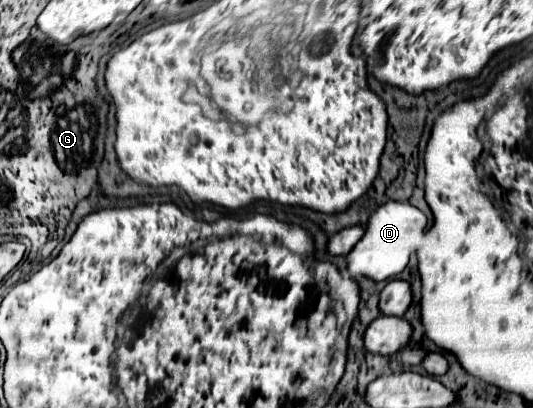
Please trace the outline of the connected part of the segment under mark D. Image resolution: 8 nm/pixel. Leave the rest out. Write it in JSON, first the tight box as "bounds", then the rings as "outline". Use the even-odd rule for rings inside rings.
{"bounds":[345,201,427,281],"outline":[[[387,201],[379,209],[375,209],[365,225],[365,235],[357,241],[351,253],[345,255],[347,269],[353,277],[367,277],[371,281],[385,281],[389,277],[399,275],[407,263],[411,253],[415,251],[415,243],[427,225],[427,217],[413,207],[411,203]]]}

